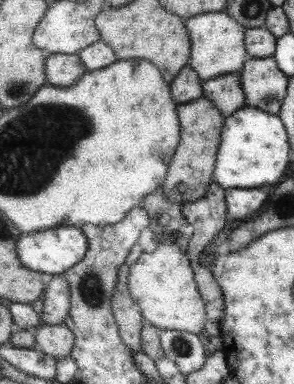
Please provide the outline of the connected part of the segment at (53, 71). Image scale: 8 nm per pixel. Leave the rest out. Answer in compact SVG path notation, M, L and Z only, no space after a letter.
M48 54L45 64L48 83L58 87L70 87L86 72L77 54Z

